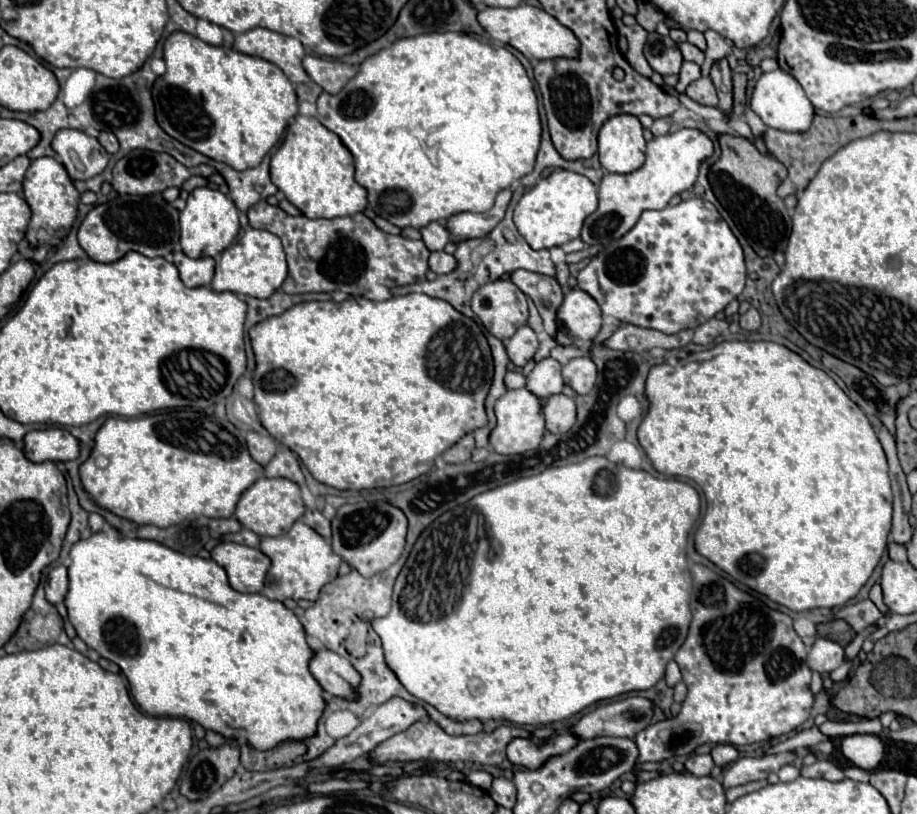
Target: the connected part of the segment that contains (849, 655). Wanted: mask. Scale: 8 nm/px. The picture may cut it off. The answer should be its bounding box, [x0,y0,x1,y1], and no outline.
[845,624,878,660]

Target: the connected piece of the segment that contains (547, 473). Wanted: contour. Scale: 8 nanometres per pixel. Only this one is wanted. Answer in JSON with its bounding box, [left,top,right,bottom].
[372,456,700,732]

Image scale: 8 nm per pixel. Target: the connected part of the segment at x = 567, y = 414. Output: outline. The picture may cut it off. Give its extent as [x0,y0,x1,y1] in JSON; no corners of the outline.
[542,394,576,434]

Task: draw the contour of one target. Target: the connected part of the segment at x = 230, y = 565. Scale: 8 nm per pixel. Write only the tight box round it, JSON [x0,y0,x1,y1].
[210,542,270,592]

